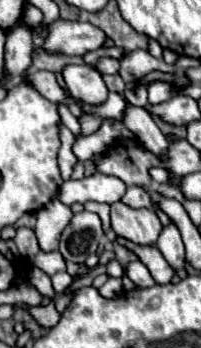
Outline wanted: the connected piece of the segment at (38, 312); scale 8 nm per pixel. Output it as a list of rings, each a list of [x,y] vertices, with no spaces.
[[[53,302],[45,304],[45,306],[29,306],[29,304],[21,304],[21,308],[27,310],[27,312],[35,318],[35,322],[37,322],[41,328],[45,328],[45,330],[55,328],[55,326],[59,324],[59,320],[61,320],[61,312],[57,312],[57,308],[55,308]]]

